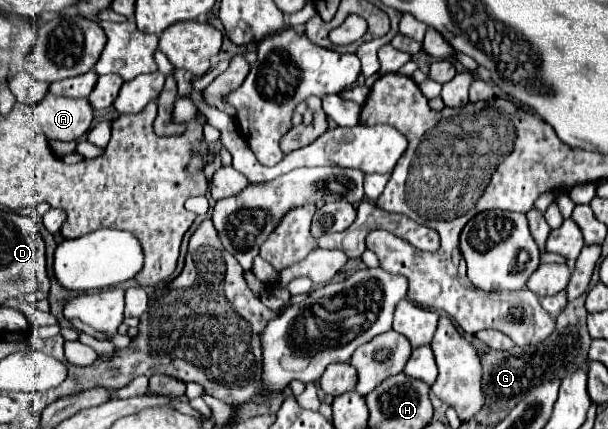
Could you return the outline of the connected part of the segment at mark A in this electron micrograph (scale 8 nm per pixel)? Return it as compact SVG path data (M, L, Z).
M50 87L46 98L42 98L42 102L32 108L34 118L40 122L46 138L60 142L72 142L82 138L88 132L94 118L92 106L86 98L54 96Z

